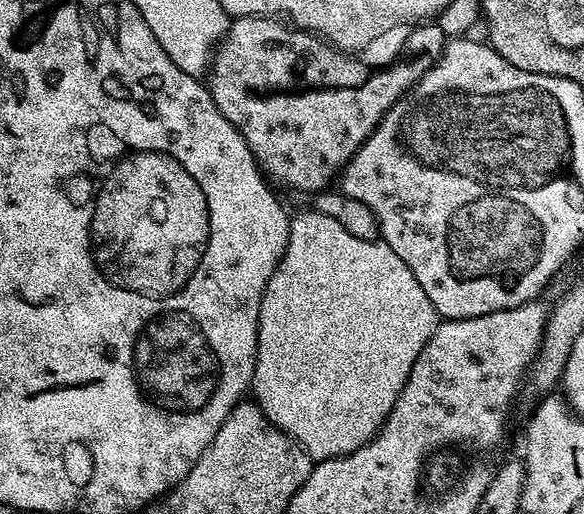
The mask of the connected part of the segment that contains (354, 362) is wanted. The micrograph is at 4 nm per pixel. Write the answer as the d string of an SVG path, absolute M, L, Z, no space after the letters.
M324 211L293 214L288 225L286 253L278 269L274 269L258 309L258 349L250 388L251 398L262 409L262 413L266 413L268 420L295 439L314 461L349 455L354 453L354 449L369 443L380 432L380 426L386 421L390 409L394 409L394 401L398 401L398 393L402 393L402 385L406 385L410 377L410 369L414 369L414 361L418 361L418 353L426 349L426 341L430 341L437 326L438 316L434 305L430 305L430 297L426 297L422 285L418 285L418 277L406 269L406 261L402 261L402 257L398 257L390 245L376 237L363 239L360 235L351 235L334 216Z

